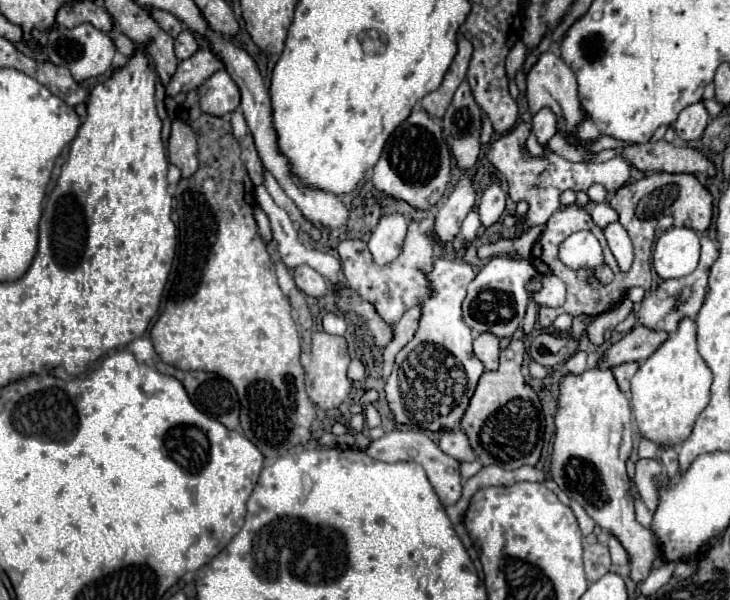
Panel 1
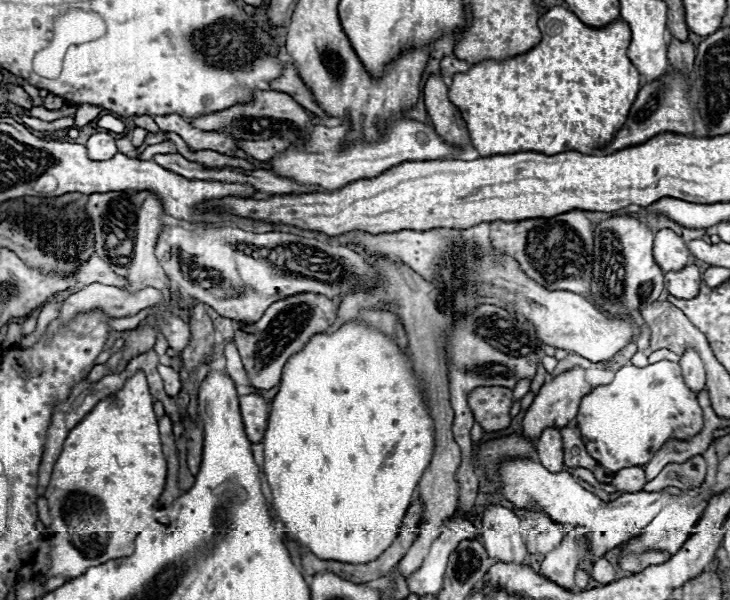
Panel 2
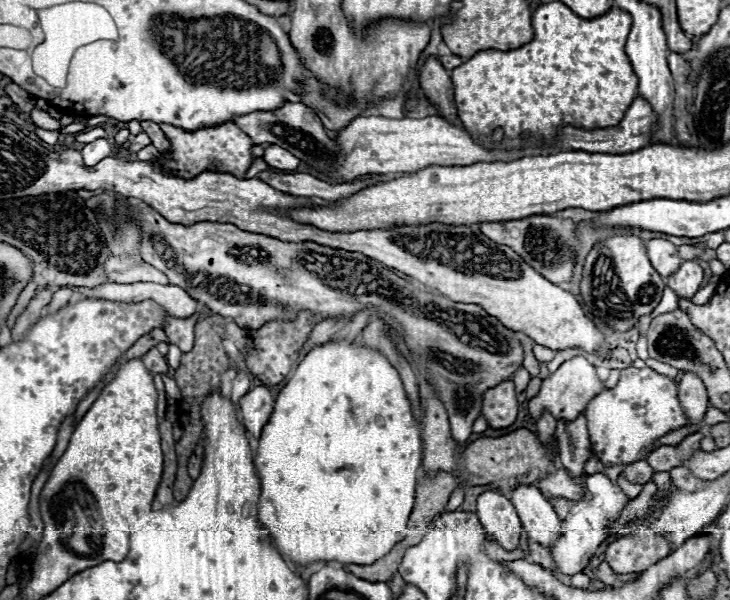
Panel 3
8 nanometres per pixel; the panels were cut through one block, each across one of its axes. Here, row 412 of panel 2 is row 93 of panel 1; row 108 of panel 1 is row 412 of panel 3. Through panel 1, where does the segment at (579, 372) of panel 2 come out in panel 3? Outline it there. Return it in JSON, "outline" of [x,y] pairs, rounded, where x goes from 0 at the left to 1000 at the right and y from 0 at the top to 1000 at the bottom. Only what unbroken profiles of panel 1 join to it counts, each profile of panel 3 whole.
{"outline":[[[786,593],[784,600],[773,603],[751,633],[742,637],[737,660],[723,670],[723,683],[732,700],[740,693],[742,683],[751,683],[762,700],[770,700],[770,697],[786,700],[800,687],[800,680],[805,677],[805,667],[811,667],[811,660],[819,660],[825,650],[827,650],[827,637],[819,630],[816,610],[808,607],[800,593]]]}

